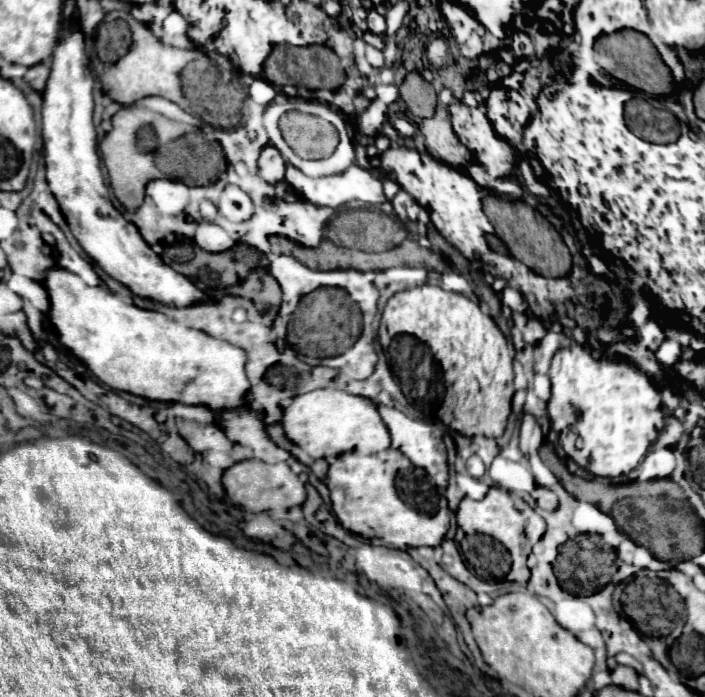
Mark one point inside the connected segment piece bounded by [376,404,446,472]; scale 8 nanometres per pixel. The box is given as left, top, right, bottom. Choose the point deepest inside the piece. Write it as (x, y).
(419, 440)

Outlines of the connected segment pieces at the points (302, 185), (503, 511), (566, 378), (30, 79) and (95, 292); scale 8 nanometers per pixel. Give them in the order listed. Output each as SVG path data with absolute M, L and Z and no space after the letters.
M350 166L346 172L336 174L336 176L324 176L324 178L308 178L304 176L300 170L296 168L288 168L288 176L286 180L312 204L318 206L330 206L330 208L340 208L346 202L352 200L360 200L360 202L368 202L368 204L382 204L384 192L382 192L382 182L378 178L374 178L368 170L360 168L360 166Z
M494 486L494 488L488 490L488 494L482 500L464 498L458 506L456 519L459 529L455 534L455 541L457 543L460 543L466 534L474 534L474 532L496 538L512 554L512 570L508 572L506 580L514 580L514 582L520 582L520 584L526 584L530 580L530 570L526 566L526 558L528 558L532 546L544 534L546 522L520 496L516 496L516 494L508 492L508 490L502 490L502 488L496 488Z
M589 346L558 350L550 366L552 398L548 416L554 422L568 422L588 452L588 472L616 478L632 472L644 458L648 446L664 428L664 412L679 407L680 394L670 387L659 392L638 367L623 359L594 358Z
M36 64L36 66L28 68L28 72L24 74L24 80L30 84L30 88L32 88L32 90L42 92L42 90L44 90L44 86L46 86L48 74L50 74L50 68L48 68L46 64Z
M50 268L44 276L44 286L50 300L48 320L60 344L84 362L106 388L148 400L208 406L218 414L220 428L232 442L248 446L258 460L278 462L282 450L266 436L262 414L250 408L240 412L250 388L244 372L246 352L242 348L186 328L166 314L126 304L102 286L86 286L66 268Z

